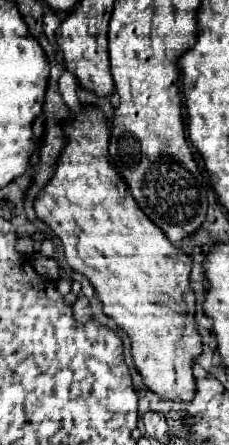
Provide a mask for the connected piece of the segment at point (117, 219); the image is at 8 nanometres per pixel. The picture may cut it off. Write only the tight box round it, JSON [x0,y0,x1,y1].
[34,108,202,402]

